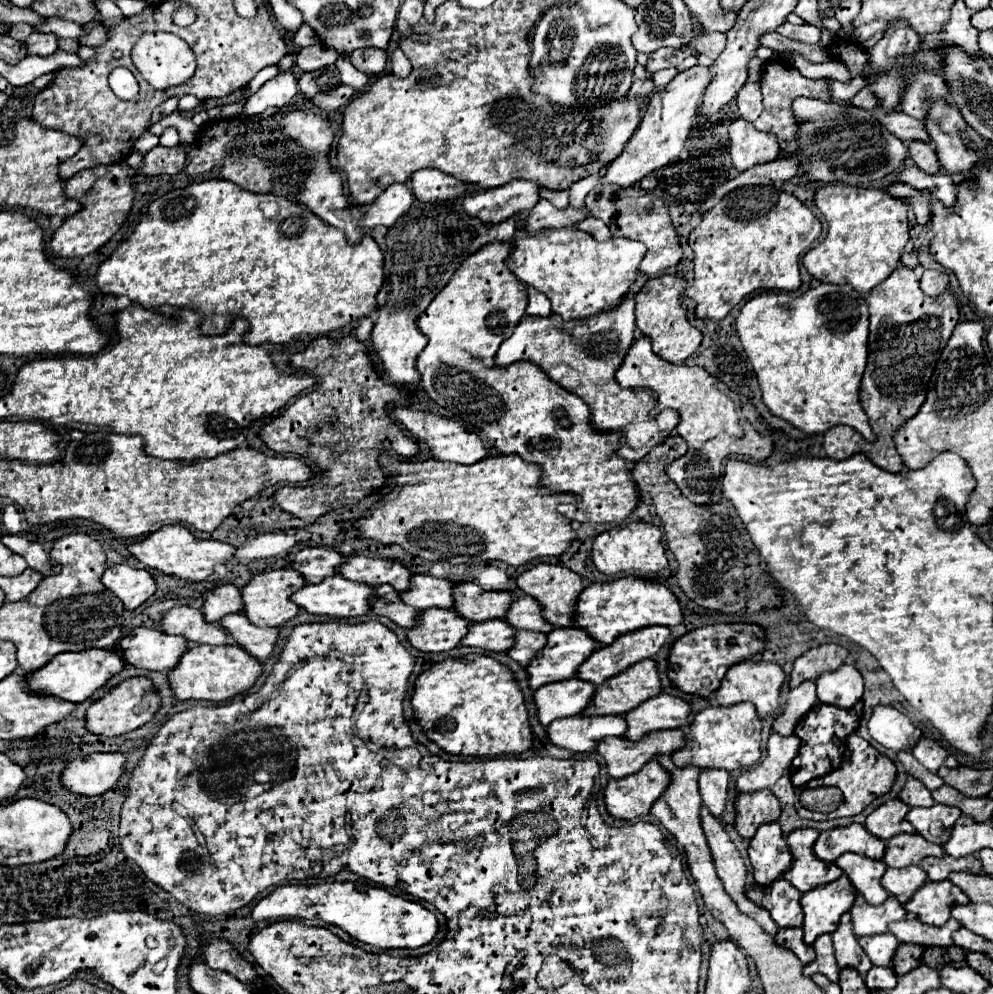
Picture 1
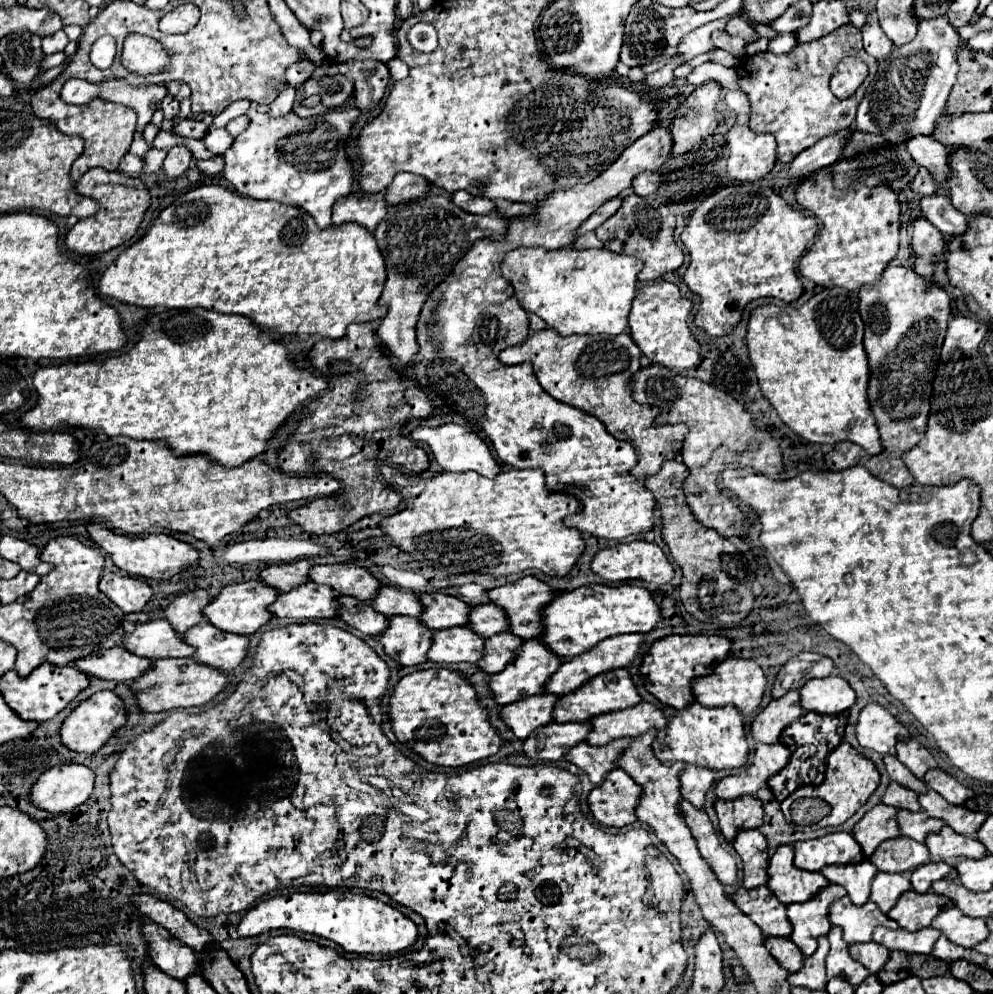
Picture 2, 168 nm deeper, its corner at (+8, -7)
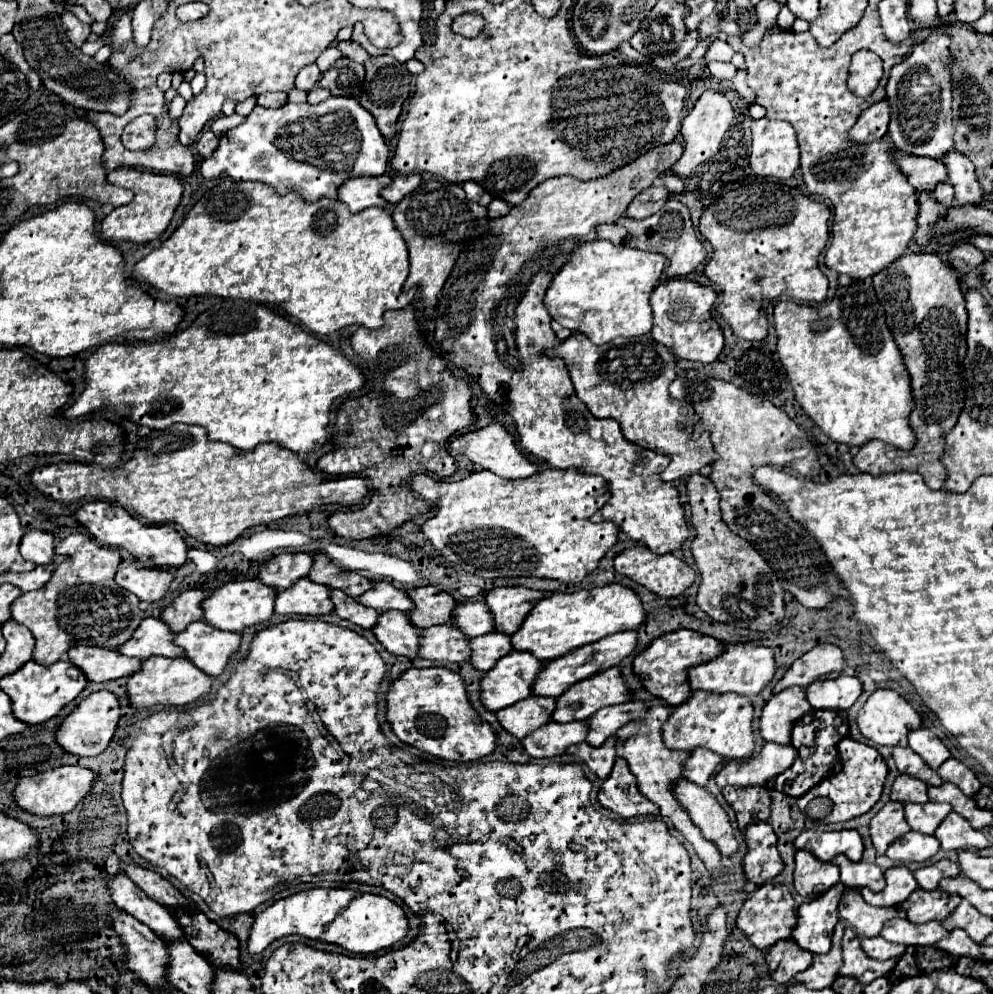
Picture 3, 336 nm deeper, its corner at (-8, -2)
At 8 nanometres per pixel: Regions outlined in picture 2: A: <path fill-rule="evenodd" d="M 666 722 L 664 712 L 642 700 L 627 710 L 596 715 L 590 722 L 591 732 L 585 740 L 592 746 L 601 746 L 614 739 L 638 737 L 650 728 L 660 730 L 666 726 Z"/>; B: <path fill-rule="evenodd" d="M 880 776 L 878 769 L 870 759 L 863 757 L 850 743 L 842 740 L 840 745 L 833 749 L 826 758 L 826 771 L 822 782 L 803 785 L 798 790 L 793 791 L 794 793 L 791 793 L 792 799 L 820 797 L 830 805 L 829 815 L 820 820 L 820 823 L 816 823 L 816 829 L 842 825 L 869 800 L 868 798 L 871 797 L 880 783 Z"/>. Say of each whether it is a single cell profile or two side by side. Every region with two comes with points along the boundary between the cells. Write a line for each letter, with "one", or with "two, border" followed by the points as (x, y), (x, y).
A: one
B: one

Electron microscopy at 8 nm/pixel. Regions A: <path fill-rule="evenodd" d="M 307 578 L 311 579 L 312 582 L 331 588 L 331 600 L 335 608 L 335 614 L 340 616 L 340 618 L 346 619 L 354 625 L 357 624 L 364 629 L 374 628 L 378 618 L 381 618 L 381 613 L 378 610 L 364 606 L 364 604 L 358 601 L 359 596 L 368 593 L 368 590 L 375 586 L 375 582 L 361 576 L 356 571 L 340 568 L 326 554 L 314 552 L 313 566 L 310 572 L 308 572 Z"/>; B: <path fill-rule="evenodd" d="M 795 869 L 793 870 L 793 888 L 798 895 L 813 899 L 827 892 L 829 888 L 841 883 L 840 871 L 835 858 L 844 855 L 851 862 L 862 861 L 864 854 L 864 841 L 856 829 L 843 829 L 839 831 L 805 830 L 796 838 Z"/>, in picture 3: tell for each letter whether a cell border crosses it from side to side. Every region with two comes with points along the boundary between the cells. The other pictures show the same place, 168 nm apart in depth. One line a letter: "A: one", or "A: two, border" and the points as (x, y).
A: two, border (331, 589), (342, 589), (357, 599)
B: two, border (797, 850), (803, 849), (808, 851), (821, 861), (834, 861)

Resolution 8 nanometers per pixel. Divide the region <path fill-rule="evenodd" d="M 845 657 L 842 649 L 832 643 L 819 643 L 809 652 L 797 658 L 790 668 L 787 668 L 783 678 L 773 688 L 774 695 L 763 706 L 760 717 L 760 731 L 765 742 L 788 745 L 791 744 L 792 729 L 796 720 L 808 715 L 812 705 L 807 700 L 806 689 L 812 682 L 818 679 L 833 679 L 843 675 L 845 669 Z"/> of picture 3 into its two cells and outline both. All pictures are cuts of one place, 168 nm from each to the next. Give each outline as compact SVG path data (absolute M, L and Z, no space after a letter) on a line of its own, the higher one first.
M819 643L787 668L783 678L774 686L773 692L782 692L792 686L805 689L815 680L838 678L844 674L845 663L840 647L832 643Z
M801 686L774 693L763 707L759 734L766 743L781 745L791 744L794 723L813 709L807 700L806 689Z

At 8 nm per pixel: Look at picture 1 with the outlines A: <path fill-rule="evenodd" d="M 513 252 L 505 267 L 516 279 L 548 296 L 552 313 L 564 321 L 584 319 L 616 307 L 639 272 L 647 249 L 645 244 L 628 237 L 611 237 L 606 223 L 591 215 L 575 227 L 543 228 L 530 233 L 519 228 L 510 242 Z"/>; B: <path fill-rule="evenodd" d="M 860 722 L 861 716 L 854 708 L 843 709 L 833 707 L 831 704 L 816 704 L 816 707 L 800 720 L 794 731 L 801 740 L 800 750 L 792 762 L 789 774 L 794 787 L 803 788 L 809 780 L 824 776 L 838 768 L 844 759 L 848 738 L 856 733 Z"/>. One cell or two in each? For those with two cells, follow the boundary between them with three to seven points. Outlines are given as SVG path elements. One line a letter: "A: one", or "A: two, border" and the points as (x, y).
A: two, border (575, 227), (587, 231), (598, 240), (610, 237)
B: one

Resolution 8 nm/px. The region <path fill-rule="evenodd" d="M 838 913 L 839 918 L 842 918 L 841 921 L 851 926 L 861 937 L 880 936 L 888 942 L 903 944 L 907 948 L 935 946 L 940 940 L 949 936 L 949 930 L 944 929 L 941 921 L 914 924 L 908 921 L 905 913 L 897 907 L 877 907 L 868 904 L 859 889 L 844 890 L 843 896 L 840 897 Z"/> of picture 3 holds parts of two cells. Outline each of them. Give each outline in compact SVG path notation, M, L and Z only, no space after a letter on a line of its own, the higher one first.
M848 888L840 897L838 905L839 918L851 926L861 937L873 938L880 936L888 920L905 917L897 907L872 906L864 900L859 889Z
M896 917L886 922L880 937L888 942L903 944L907 948L935 946L949 936L941 921L914 924L906 917Z

